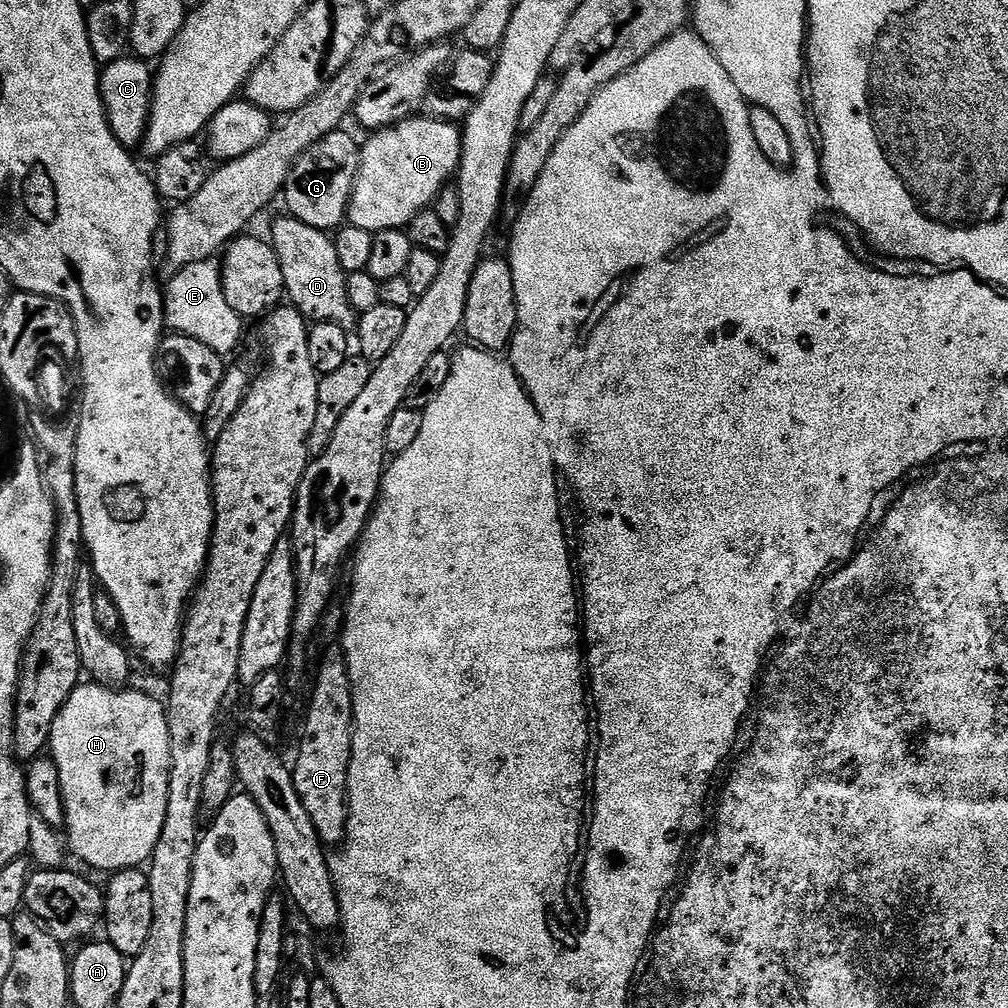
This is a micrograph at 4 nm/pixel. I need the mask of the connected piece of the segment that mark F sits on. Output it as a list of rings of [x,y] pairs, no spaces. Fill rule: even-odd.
[[[343,651],[328,652],[324,656],[324,661],[320,664],[320,669],[316,672],[316,685],[312,688],[312,697],[308,700],[308,713],[304,716],[304,737],[300,740],[300,757],[292,768],[294,778],[294,790],[298,790],[298,798],[302,800],[302,806],[306,806],[306,814],[310,814],[310,822],[314,822],[314,830],[318,830],[320,843],[325,846],[340,846],[344,843],[345,836],[348,835],[348,771],[350,770],[350,758],[352,757],[352,711],[354,702],[352,701],[352,683],[348,677],[348,662]]]

